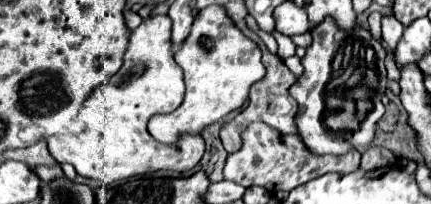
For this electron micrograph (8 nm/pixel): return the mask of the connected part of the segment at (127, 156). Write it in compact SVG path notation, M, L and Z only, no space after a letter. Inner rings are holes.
M150 16L136 30L132 30L132 34L128 38L128 48L124 52L124 64L108 82L98 86L86 98L86 102L82 106L82 122L86 124L84 130L80 134L56 134L46 140L50 154L60 164L70 162L80 176L100 180L102 184L112 184L122 178L140 176L140 174L148 174L148 172L156 172L156 170L188 172L200 162L200 158L204 156L204 140L200 134L198 134L198 138L194 134L183 134L176 144L162 144L162 142L154 140L146 130L146 124L152 116L168 114L174 108L178 108L182 102L182 94L184 94L182 70L172 58L170 30L172 30L170 16Z

